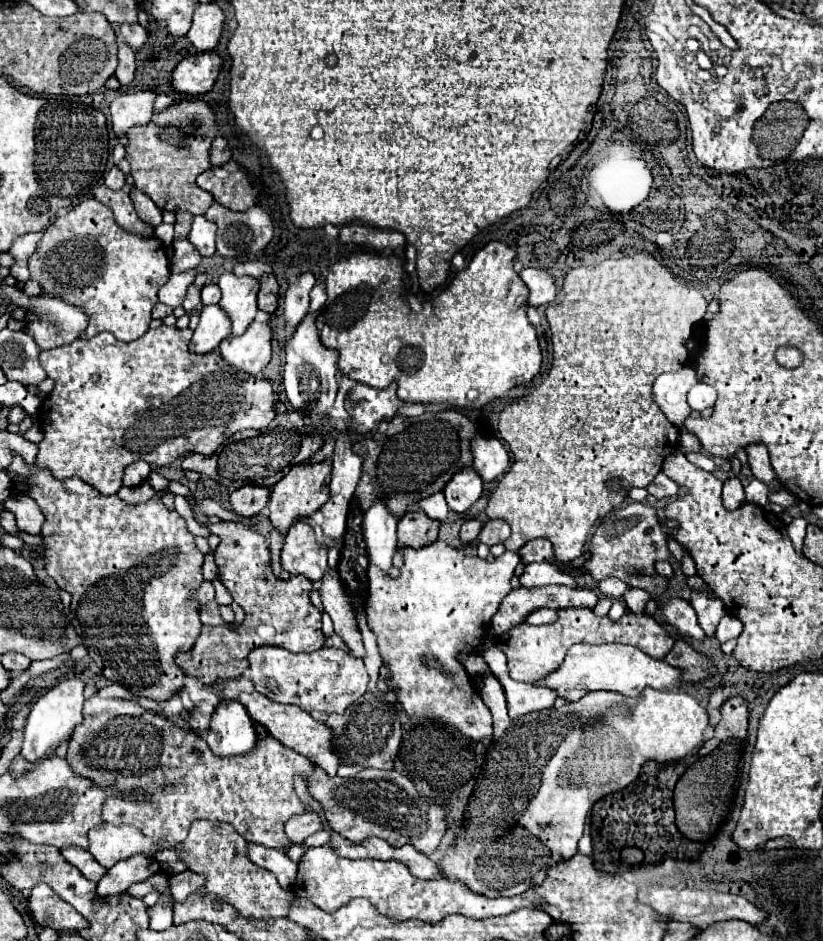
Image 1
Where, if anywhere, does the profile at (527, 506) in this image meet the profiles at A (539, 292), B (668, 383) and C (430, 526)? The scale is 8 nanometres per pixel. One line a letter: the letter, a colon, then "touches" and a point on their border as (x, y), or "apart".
A: touches (556, 300)
B: touches (656, 401)
C: apart

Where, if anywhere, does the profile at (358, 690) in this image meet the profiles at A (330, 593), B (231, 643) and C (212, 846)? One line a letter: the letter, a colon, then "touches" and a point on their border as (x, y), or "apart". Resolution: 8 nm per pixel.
A: touches (355, 655)
B: touches (278, 646)
C: apart

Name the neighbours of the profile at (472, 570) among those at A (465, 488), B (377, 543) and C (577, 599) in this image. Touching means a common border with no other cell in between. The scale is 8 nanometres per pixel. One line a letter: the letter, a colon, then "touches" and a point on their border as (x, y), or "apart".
A: apart
B: touches (379, 568)
C: touches (497, 609)

